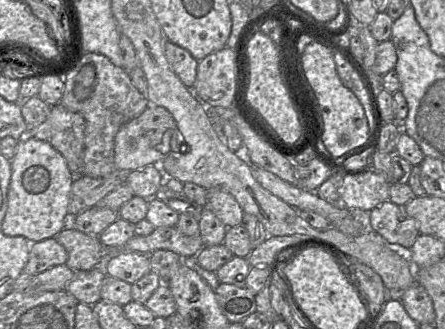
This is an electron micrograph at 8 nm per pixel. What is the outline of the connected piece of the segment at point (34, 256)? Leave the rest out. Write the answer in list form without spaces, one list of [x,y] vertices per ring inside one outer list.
[[[49,238],[41,242],[30,243],[29,260],[23,271],[31,276],[36,276],[53,267],[66,264],[66,262],[66,249],[56,238]]]

